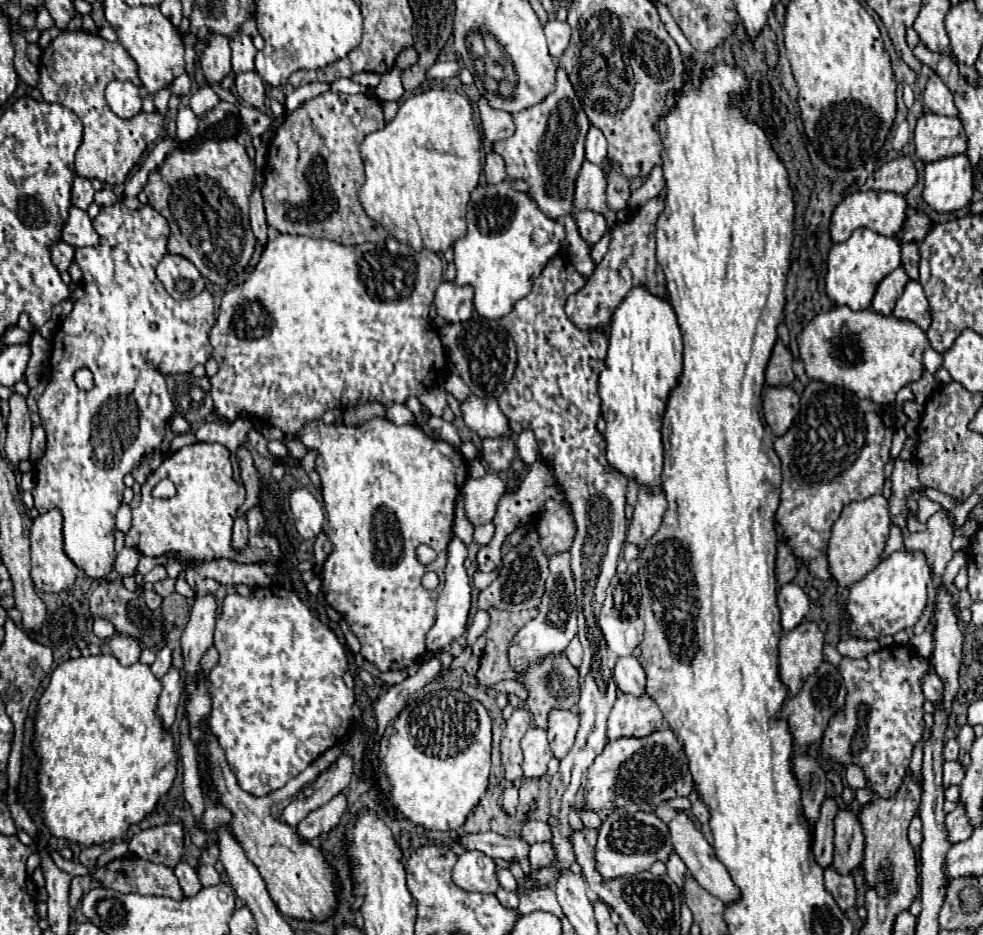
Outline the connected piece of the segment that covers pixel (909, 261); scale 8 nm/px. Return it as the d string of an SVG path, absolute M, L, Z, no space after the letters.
M907 242L901 244L901 250L903 250L901 262L905 272L909 274L911 280L919 280L919 246L915 242Z

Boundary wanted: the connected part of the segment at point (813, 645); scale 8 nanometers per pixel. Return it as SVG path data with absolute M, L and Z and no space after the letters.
M803 620L797 628L781 636L779 642L779 678L795 696L819 664L823 662L823 632L815 622Z

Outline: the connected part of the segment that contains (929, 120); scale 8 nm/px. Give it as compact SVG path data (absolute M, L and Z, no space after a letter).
M925 112L915 126L915 152L927 164L965 154L967 136L959 118Z

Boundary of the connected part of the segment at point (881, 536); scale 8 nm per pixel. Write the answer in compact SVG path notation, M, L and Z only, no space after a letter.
M871 496L863 502L851 502L849 506L845 506L841 518L833 524L833 534L829 538L827 548L829 572L833 582L837 582L843 588L849 588L851 584L859 582L867 572L879 566L889 538L889 524L889 504L883 496Z

